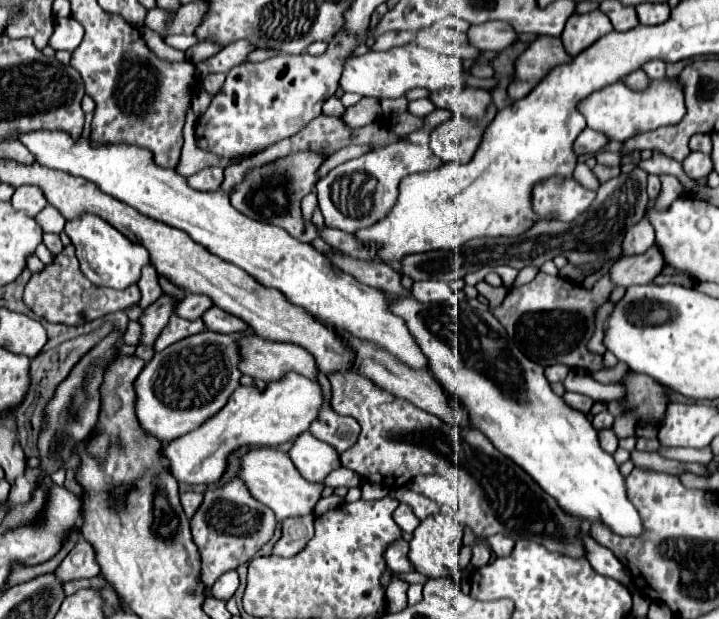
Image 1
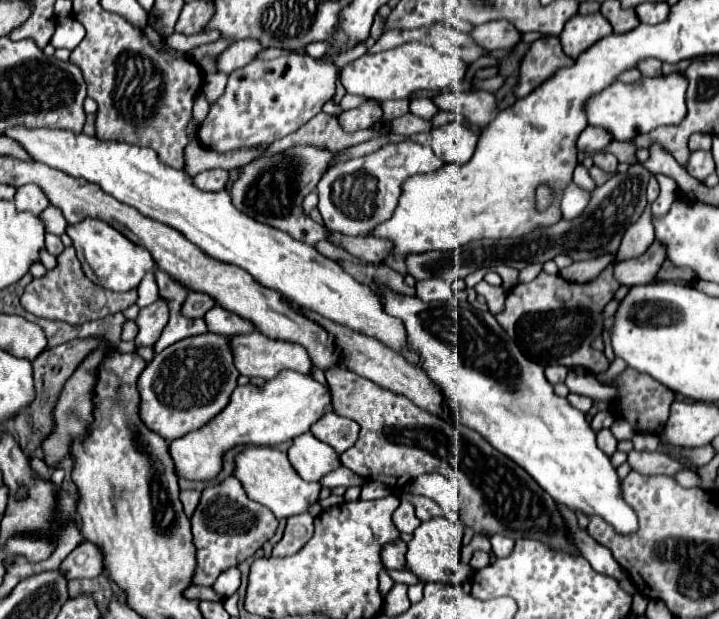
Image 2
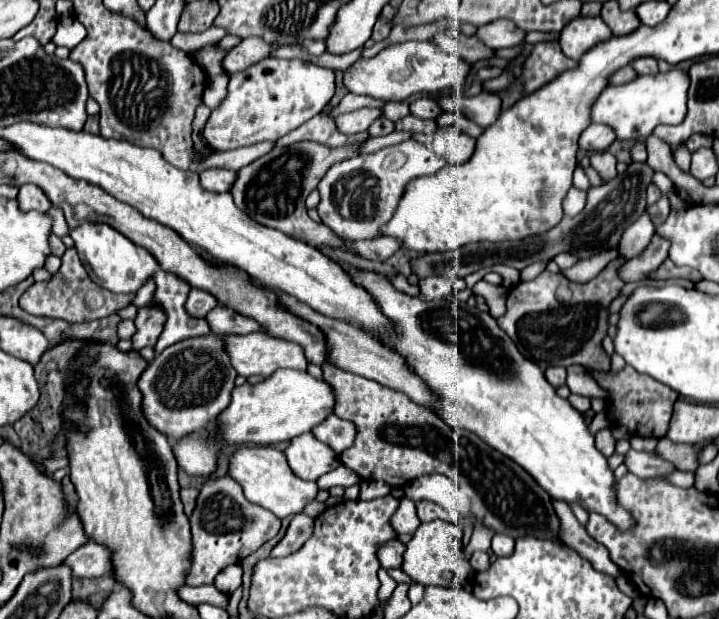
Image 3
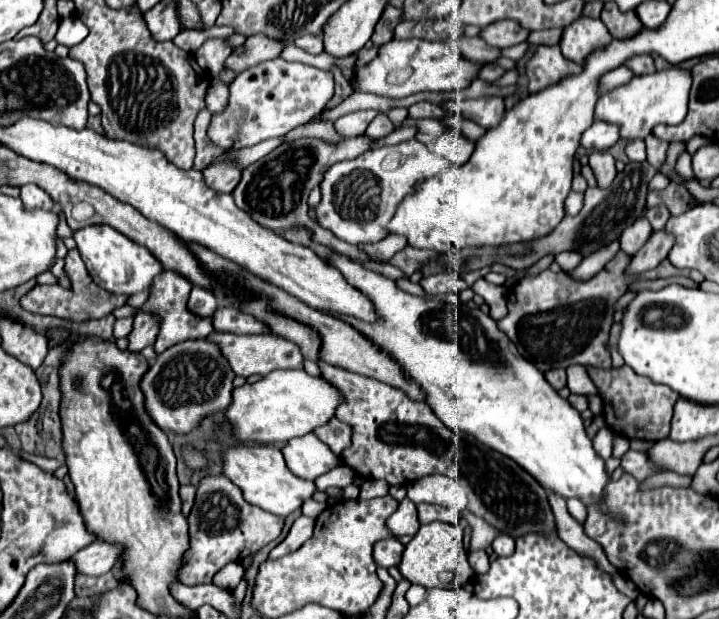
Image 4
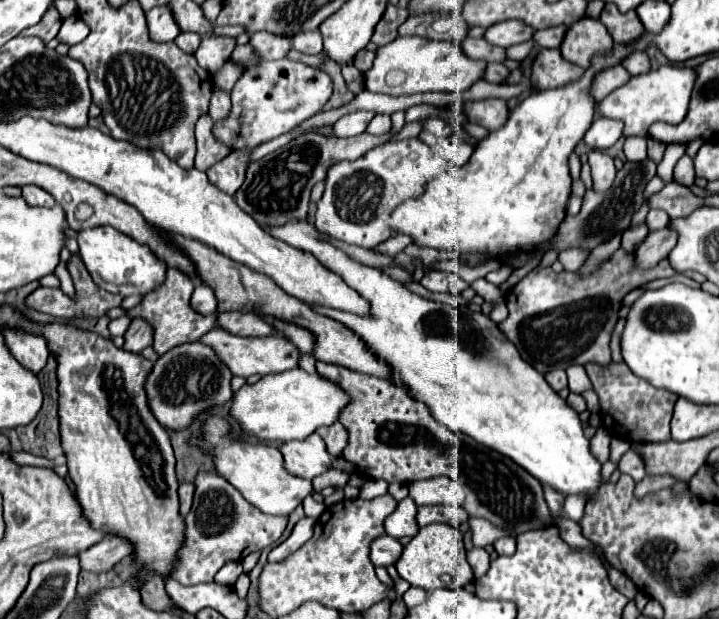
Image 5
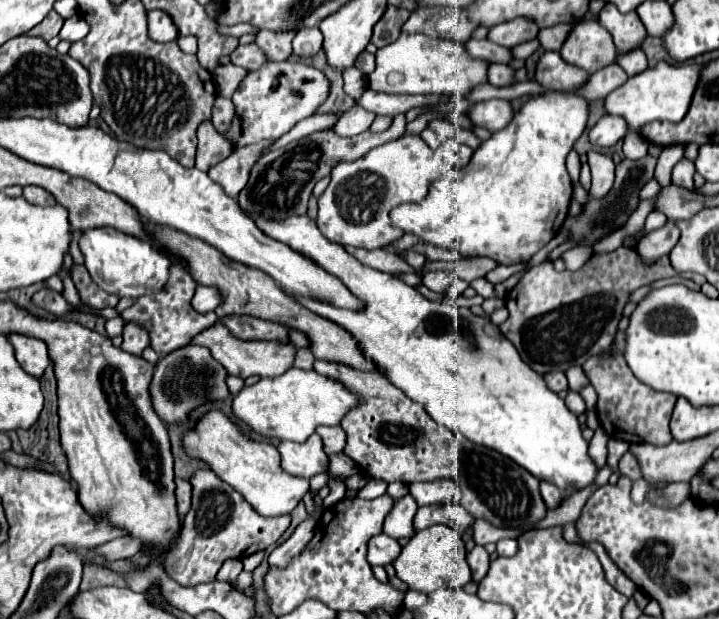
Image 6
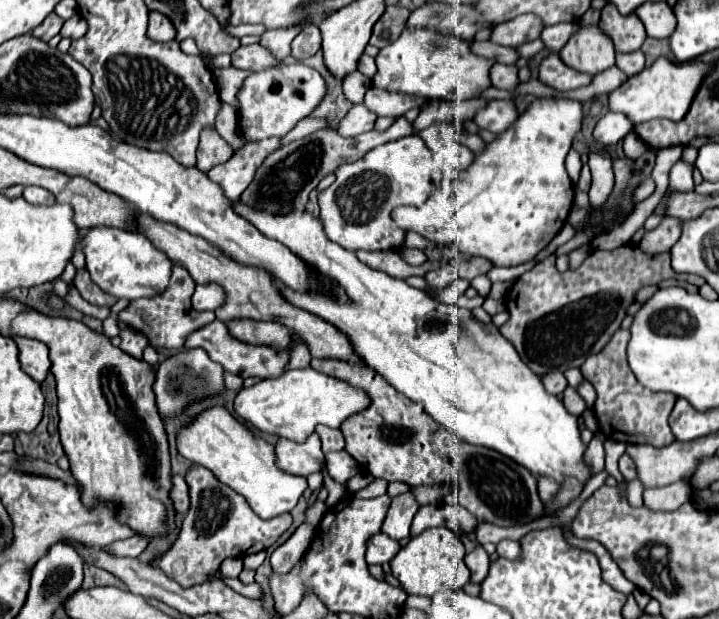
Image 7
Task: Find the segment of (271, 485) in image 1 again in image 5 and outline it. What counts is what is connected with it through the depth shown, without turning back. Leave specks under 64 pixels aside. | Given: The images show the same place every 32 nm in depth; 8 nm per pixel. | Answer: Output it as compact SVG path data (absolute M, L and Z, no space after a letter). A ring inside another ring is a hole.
M208 416L202 424L200 438L190 438L190 444L202 448L212 458L216 472L232 482L234 488L238 488L238 492L264 514L288 516L312 492L312 484L308 480L292 476L284 470L282 454L276 446L266 442L234 442L232 428L222 416Z

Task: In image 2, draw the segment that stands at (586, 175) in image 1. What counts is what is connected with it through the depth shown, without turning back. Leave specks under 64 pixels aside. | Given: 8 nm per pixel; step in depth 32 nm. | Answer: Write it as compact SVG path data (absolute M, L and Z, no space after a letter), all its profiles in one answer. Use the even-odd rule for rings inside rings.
M578 164L576 170L574 170L574 184L580 186L580 188L584 188L584 190L592 190L594 188L592 178L588 176L588 170L582 164Z

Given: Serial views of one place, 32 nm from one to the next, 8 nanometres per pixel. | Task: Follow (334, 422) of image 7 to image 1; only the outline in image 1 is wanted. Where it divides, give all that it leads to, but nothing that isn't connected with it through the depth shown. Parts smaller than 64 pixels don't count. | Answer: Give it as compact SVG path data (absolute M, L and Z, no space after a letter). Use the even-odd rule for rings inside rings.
M288 372L288 376L284 376L282 380L268 382L264 390L258 390L256 386L238 386L238 390L234 390L234 394L230 396L228 404L216 416L212 416L212 420L206 420L200 428L166 444L164 456L170 460L170 470L178 482L214 484L224 474L226 458L232 450L236 450L238 446L278 446L278 444L284 444L288 440L300 436L318 418L322 404L324 404L324 396L322 396L320 384L314 380L308 380L306 376L300 376L296 372Z

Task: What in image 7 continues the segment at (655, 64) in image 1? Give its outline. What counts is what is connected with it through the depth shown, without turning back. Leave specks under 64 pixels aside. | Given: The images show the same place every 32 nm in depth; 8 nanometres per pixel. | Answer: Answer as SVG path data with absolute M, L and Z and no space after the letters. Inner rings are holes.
M640 50L630 52L630 54L616 54L616 66L626 76L634 76L634 74L644 70L644 54Z

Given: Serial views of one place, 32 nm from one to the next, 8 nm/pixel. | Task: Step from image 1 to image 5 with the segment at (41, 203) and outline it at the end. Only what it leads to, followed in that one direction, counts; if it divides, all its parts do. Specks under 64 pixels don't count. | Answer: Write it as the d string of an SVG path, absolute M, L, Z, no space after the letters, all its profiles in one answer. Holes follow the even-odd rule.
M24 186L22 188L22 198L30 206L46 206L46 208L52 208L56 204L56 200L46 190L42 190L38 186Z

